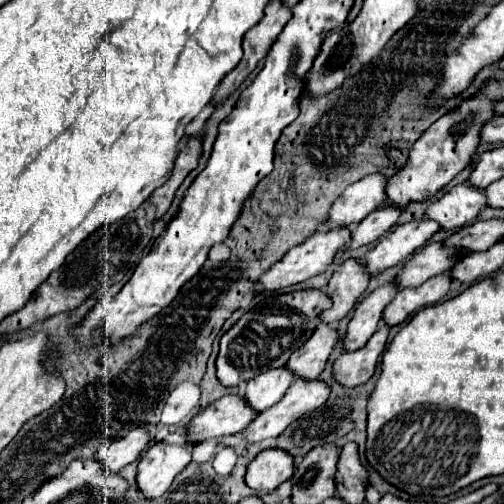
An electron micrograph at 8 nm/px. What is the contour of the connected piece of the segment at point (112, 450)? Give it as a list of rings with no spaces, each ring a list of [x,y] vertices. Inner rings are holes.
[[[146,425],[134,427],[126,437],[112,441],[108,447],[102,447],[96,457],[104,463],[108,473],[116,473],[134,459],[142,455],[142,451],[148,447],[152,439],[152,433],[146,429]]]

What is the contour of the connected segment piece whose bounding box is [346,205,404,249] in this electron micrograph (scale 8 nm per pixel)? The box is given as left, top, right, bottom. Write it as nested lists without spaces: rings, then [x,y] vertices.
[[[384,205],[376,211],[372,211],[368,217],[364,217],[364,221],[360,221],[358,225],[352,225],[352,241],[346,249],[356,249],[360,245],[372,243],[376,239],[380,239],[382,235],[386,235],[400,219],[404,207],[398,205]]]

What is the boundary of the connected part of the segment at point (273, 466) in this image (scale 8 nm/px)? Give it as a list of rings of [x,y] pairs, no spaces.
[[[284,449],[260,451],[246,471],[246,483],[256,491],[272,491],[294,475],[294,457]]]

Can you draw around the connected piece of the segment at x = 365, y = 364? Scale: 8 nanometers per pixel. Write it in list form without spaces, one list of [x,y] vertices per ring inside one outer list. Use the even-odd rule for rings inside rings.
[[[384,323],[382,327],[378,327],[378,331],[368,339],[368,343],[362,349],[340,355],[334,363],[334,379],[346,387],[356,387],[366,383],[374,375],[376,363],[386,349],[388,333],[390,325]]]

